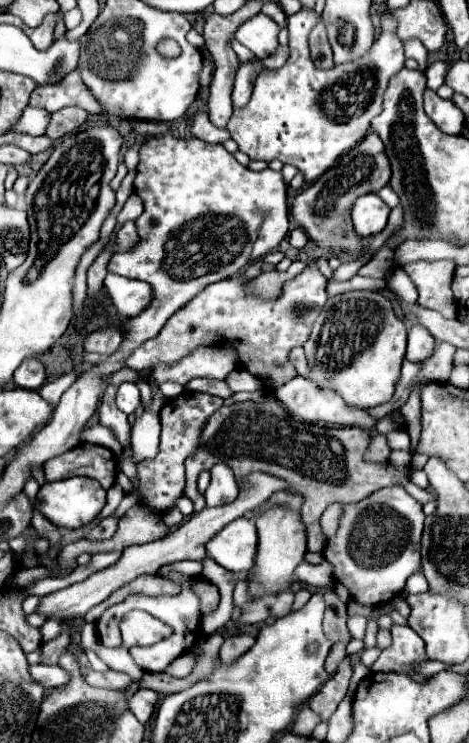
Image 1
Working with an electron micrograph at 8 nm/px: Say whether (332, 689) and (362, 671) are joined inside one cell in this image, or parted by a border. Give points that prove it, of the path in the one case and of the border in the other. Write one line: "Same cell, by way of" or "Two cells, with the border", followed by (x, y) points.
Two cells, with the border (348, 695), (348, 687), (353, 675), (352, 665), (354, 662)

